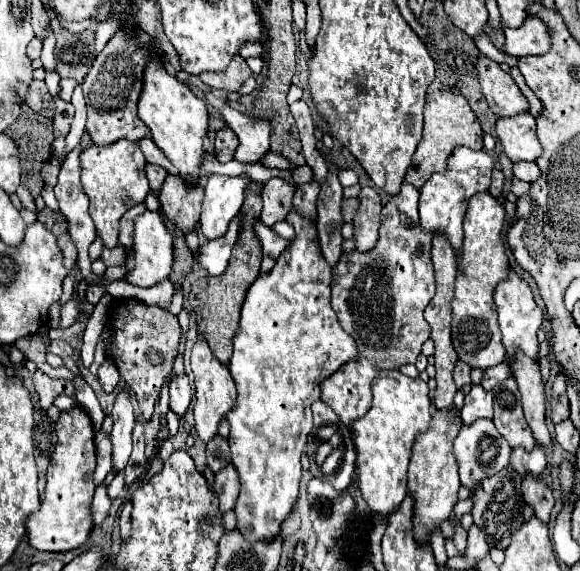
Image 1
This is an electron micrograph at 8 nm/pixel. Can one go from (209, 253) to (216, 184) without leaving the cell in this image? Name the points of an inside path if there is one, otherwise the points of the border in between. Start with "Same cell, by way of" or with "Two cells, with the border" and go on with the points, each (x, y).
Two cells, with the border (209, 240), (218, 239), (219, 237), (225, 235), (231, 221), (238, 214), (240, 214)

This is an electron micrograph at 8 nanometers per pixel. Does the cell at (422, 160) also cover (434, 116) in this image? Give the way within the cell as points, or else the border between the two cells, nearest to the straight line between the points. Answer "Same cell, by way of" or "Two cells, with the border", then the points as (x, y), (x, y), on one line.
Same cell, by way of (436, 139)

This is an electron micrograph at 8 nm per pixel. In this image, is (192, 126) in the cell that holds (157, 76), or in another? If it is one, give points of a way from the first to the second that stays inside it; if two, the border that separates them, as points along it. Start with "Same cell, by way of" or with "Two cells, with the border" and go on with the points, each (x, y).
Same cell, by way of (192, 125)

